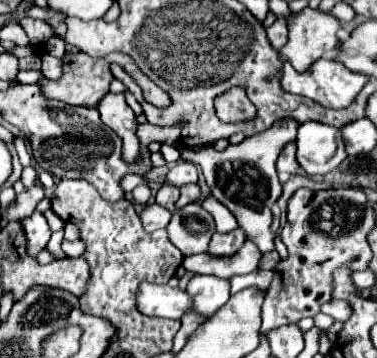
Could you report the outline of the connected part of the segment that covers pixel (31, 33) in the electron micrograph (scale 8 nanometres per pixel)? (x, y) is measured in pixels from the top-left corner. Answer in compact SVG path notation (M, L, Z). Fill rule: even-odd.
M27 16L27 18L21 18L19 24L25 28L31 44L43 44L43 42L47 42L53 36L51 26L45 24L45 22L41 22L41 20L35 20L35 18Z

